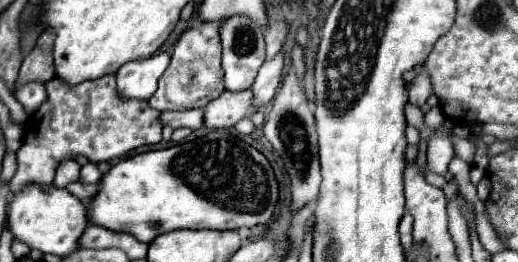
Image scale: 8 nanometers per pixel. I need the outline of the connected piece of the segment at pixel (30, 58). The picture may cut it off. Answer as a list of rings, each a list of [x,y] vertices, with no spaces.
[[[48,28],[42,32],[42,36],[38,38],[34,50],[24,58],[22,66],[20,66],[20,74],[16,80],[16,86],[20,82],[30,82],[30,80],[40,80],[40,82],[48,82],[54,76],[54,60],[52,60],[52,46],[54,46],[54,30]]]

